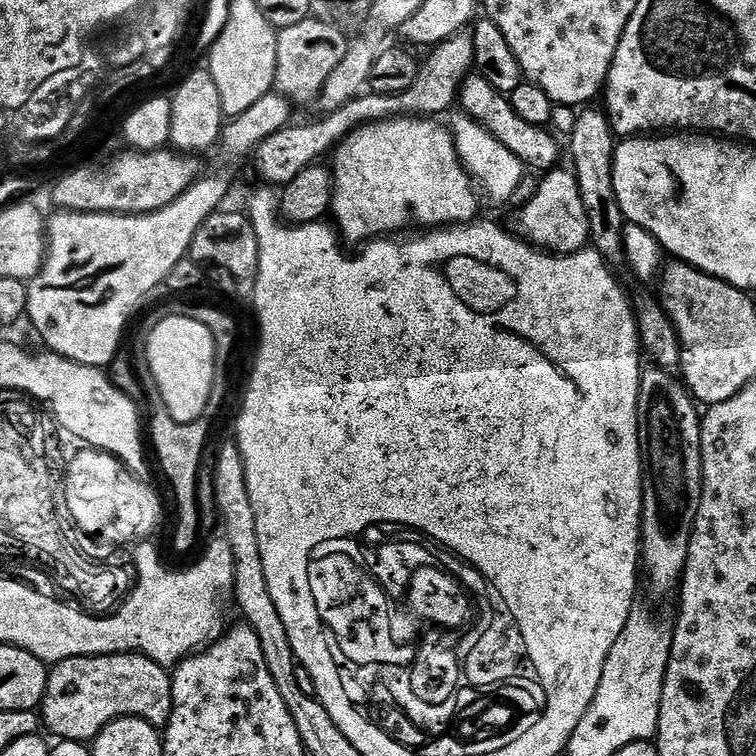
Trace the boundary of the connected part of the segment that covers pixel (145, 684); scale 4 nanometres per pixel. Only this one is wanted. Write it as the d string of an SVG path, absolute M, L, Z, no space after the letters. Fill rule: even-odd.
M136 652L57 660L48 673L44 701L38 712L43 727L60 740L91 742L111 720L125 716L135 716L163 730L172 713L172 677L165 665Z

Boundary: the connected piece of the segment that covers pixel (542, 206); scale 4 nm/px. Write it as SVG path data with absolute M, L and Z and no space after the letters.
M567 167L564 168L550 173L537 186L536 193L529 198L528 205L525 206L524 213L520 216L520 224L525 232L523 235L537 249L558 256L569 256L580 252L590 244L588 215L582 206L576 174Z

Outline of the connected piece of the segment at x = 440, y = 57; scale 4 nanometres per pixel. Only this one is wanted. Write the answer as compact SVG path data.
M468 34L452 36L435 45L429 52L432 53L429 54L428 61L419 65L416 80L407 92L386 96L359 94L340 108L321 115L321 120L316 120L313 124L300 124L297 128L289 126L278 130L273 136L267 136L254 153L254 161L256 160L256 168L260 171L261 178L277 186L286 185L298 178L302 170L313 167L319 161L316 160L319 156L327 157L340 141L357 128L391 119L430 118L446 111L452 104L454 106L460 85L474 68L472 37Z

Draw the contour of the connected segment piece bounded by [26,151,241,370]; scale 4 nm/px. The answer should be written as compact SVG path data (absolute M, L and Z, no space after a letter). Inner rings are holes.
M236 152L215 153L216 161L212 164L212 169L205 176L200 176L196 181L189 183L174 202L167 204L165 208L159 208L156 212L143 212L141 216L121 216L115 212L69 212L67 210L53 211L53 216L46 220L46 251L43 255L40 271L27 281L26 284L26 320L36 327L36 332L49 344L51 351L58 356L65 356L68 360L73 360L79 364L85 364L91 368L107 369L107 364L116 356L116 351L120 348L120 339L124 336L124 327L128 324L128 319L132 316L132 311L155 290L156 287L163 285L173 270L174 266L182 263L189 255L191 240L196 231L208 220L208 217L217 211L220 203L228 196L228 191L232 188L232 168L231 164L236 164L241 157Z

